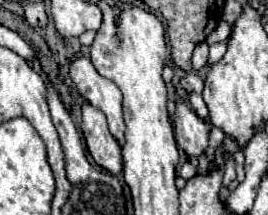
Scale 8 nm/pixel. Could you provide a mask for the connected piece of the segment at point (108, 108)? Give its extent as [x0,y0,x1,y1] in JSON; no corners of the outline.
[69,58,125,146]

